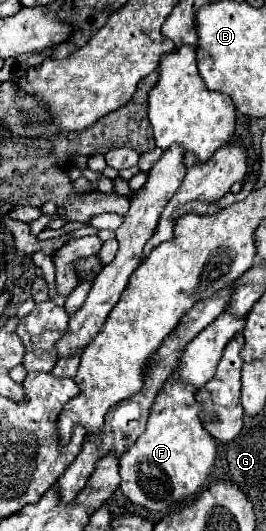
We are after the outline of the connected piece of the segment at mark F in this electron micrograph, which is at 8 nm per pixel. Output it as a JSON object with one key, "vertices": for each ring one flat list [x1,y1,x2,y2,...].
{"vertices":[[168,379,150,409,146,431,122,455,120,489,132,503,150,511,166,511,170,501,182,503,186,497,200,493,210,477,216,463,216,441,202,427,194,393,190,385,170,385]]}

